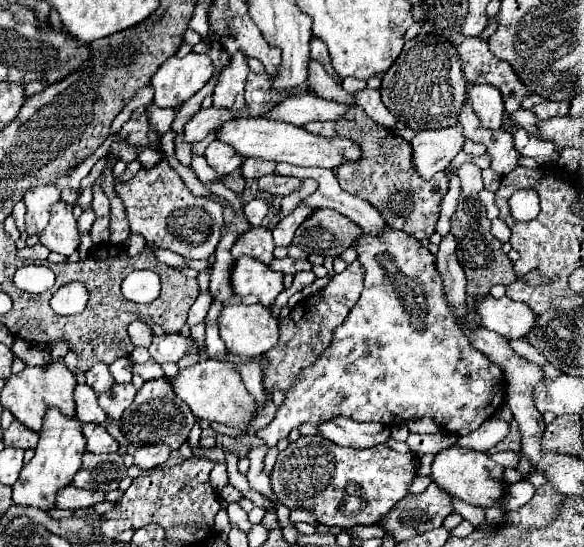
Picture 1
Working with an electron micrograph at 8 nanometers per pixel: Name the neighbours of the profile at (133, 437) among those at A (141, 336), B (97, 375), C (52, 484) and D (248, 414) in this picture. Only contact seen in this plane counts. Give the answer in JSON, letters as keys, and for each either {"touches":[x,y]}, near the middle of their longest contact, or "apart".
{"A":"apart","B":"apart","C":"apart","D":{"touches":[182,399]}}

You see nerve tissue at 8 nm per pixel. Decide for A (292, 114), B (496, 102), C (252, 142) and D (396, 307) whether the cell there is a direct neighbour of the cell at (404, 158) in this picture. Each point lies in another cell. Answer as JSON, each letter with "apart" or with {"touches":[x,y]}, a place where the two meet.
{"A":{"touches":[329,119]},"B":"apart","C":{"touches":[341,136]},"D":{"touches":[404,233]}}

